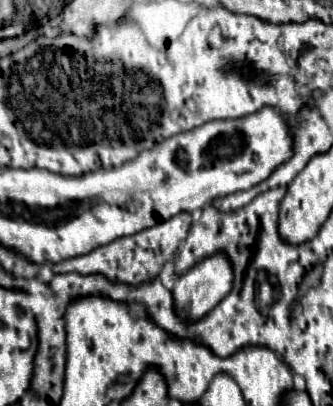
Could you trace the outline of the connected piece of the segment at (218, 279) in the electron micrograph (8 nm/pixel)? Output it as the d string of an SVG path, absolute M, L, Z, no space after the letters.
M217 251L211 257L201 259L193 269L183 273L173 287L173 299L175 299L175 311L177 315L185 315L189 321L201 319L205 313L209 313L231 289L233 289L235 273L233 273L233 261L225 251Z

